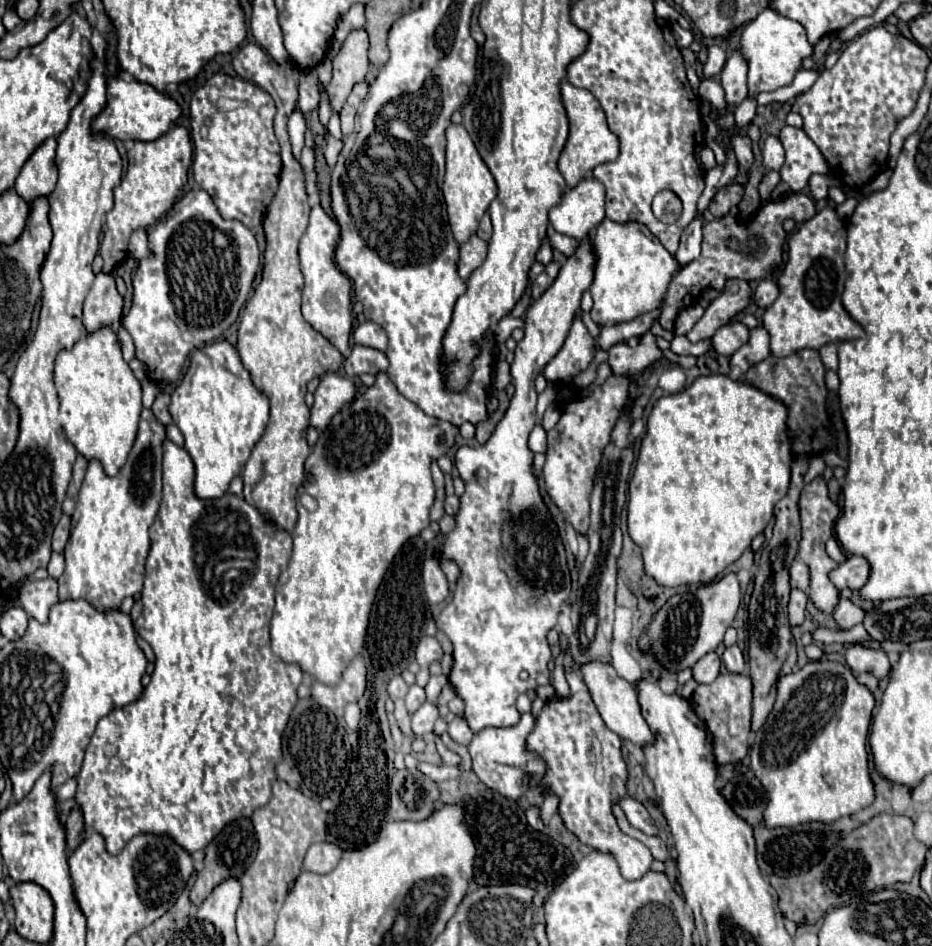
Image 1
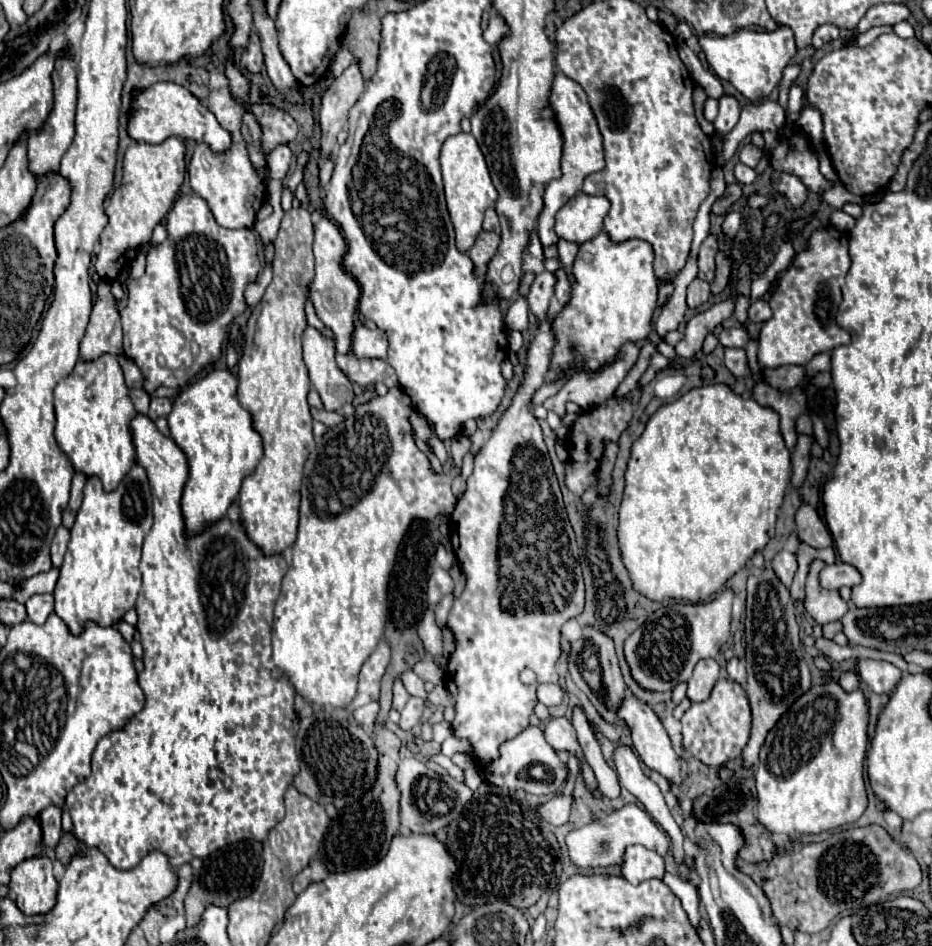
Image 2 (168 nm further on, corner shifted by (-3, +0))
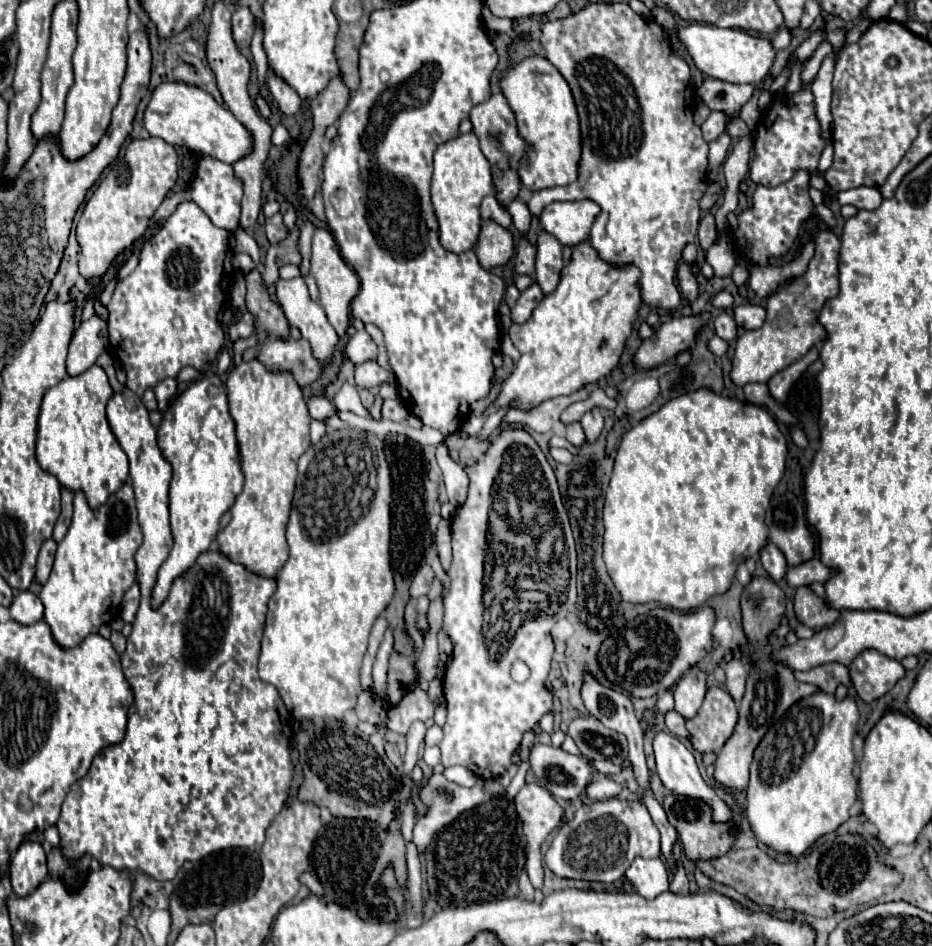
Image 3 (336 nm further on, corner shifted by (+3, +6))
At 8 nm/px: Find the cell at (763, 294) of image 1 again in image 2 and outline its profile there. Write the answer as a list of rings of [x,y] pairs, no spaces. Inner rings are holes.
[[[755,300],[755,302],[751,304],[751,308],[749,308],[749,320],[751,320],[753,324],[763,324],[763,322],[767,322],[771,316],[773,316],[773,314],[771,314],[771,308],[769,308],[769,304],[763,302],[763,300]]]

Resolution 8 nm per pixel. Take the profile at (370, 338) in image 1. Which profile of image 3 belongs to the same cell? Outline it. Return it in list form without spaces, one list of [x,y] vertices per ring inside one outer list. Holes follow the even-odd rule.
[[[357,330],[349,338],[345,350],[347,350],[347,356],[353,364],[361,364],[361,362],[367,362],[367,360],[377,360],[377,354],[379,354],[377,344],[373,342],[373,338],[365,330]]]

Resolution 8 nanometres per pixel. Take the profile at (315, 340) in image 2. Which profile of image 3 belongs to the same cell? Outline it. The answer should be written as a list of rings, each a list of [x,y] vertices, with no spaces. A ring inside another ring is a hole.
[[[303,278],[279,280],[279,282],[277,282],[277,300],[279,300],[279,304],[281,304],[281,308],[283,308],[283,312],[285,312],[287,320],[289,320],[289,326],[293,326],[293,328],[297,328],[297,330],[301,332],[301,336],[311,344],[313,356],[319,360],[319,364],[321,364],[323,368],[327,368],[327,366],[331,364],[333,350],[335,350],[335,346],[337,346],[339,336],[337,336],[337,332],[335,332],[335,328],[327,322],[323,308],[309,298],[305,280],[303,280]]]

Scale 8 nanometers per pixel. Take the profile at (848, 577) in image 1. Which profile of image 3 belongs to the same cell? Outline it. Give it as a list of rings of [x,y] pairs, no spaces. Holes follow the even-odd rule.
[[[813,558],[809,562],[803,562],[795,568],[787,570],[787,582],[793,588],[799,588],[803,584],[813,584],[813,582],[827,582],[835,576],[835,568],[827,568],[819,558]]]

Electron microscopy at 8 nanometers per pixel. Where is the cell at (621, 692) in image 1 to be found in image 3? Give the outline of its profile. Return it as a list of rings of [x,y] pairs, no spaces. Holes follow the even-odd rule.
[[[657,732],[655,738],[653,738],[653,750],[655,750],[657,774],[659,774],[659,778],[661,778],[661,782],[665,784],[667,790],[671,790],[673,794],[683,794],[683,796],[691,796],[691,798],[705,800],[705,802],[713,808],[713,820],[715,820],[715,822],[725,822],[725,820],[729,820],[729,818],[733,816],[733,814],[731,814],[731,808],[713,792],[711,786],[705,784],[705,780],[703,780],[701,774],[699,774],[699,768],[697,768],[697,764],[695,764],[693,754],[689,752],[687,746],[683,746],[681,740],[677,740],[677,738],[671,736],[671,734]]]

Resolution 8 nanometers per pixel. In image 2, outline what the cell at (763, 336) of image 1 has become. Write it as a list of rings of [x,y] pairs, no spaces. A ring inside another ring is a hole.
[[[725,348],[725,366],[731,370],[733,376],[749,376],[749,366],[747,366],[745,350]]]

